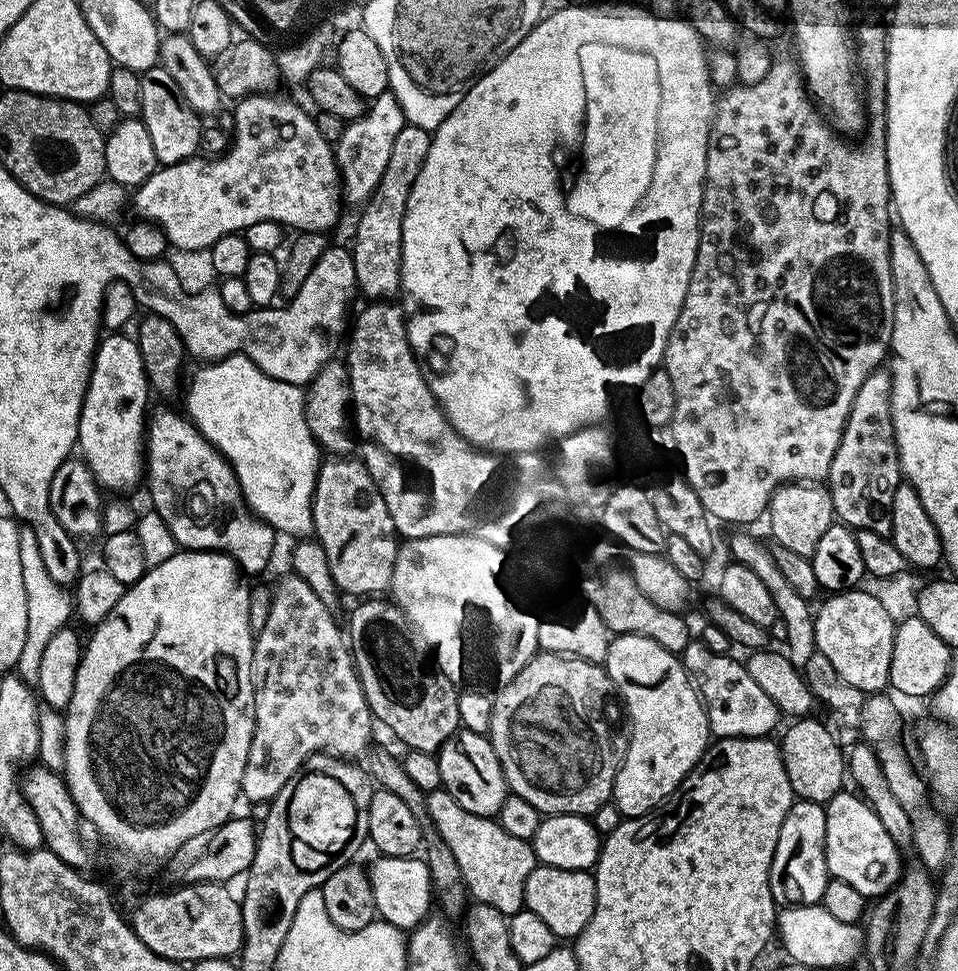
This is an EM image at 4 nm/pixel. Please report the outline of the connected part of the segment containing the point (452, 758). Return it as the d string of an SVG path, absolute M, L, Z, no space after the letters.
M457 731L451 740L440 747L436 756L436 766L440 771L440 788L448 792L450 798L475 816L495 817L502 802L510 794L504 780L502 768L492 749L492 741L479 732Z

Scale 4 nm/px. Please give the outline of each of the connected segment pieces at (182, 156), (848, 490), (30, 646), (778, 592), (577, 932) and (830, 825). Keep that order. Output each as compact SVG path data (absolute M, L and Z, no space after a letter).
M161 66L148 68L141 75L140 81L142 82L140 116L146 130L150 130L150 143L154 145L157 161L161 165L166 165L193 159L200 147L202 120L184 100L178 83L174 82L174 78Z
M881 366L868 375L862 386L858 386L858 394L854 394L840 445L826 477L835 519L853 529L874 530L874 534L886 537L892 534L894 490L902 483L900 455L896 449L895 424L892 421L893 385L893 373Z
M27 526L20 528L20 561L22 562L22 586L26 586L26 646L18 665L18 675L30 685L38 685L38 670L42 670L42 654L46 651L50 638L58 634L74 616L74 600L65 589L46 571L42 563L42 550L34 530Z
M740 530L737 532L740 533L728 544L729 550L732 551L731 559L735 563L746 566L754 574L758 574L762 586L766 586L766 590L770 590L770 598L774 598L777 617L782 622L786 622L786 638L783 643L788 647L786 648L786 655L790 663L797 666L810 663L812 656L817 655L816 622L813 605L804 600L802 594L798 594L798 590L794 590L794 586L790 586L790 582L786 582L782 570L778 570L778 566L767 547L764 549L754 537L747 536L744 533L747 531Z
M537 866L533 868L530 878L526 878L524 908L534 913L561 941L571 941L583 934L596 909L595 875L591 871L579 872Z
M841 790L836 797L828 801L824 813L826 814L826 862L828 863L828 875L833 880L847 882L858 890L866 898L881 898L887 896L895 886L900 883L902 869L900 870L901 845L890 838L886 832L878 814L867 801L861 798L855 791Z

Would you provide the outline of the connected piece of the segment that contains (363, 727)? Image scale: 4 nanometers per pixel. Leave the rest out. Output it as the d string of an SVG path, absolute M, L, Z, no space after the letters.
M289 575L289 580L284 581L280 589L275 589L272 605L270 606L270 614L266 618L266 626L262 626L260 632L255 633L254 643L252 646L252 686L256 689L256 697L254 698L254 706L256 707L256 725L254 726L254 734L250 742L250 754L246 758L246 770L244 777L240 783L241 789L245 793L252 792L252 796L256 800L260 800L267 794L274 794L278 790L282 790L282 786L286 786L286 782L290 782L293 774L299 770L304 761L310 759L311 756L323 753L327 750L331 755L337 758L360 758L364 751L368 748L368 743L372 740L372 724L374 725L374 717L368 703L364 697L364 691L360 685L360 679L356 677L356 666L352 663L352 653L349 645L346 643L345 633L336 625L333 609L328 608L318 598L318 594L314 594L314 590L310 590L310 586L306 581L300 579L299 576Z

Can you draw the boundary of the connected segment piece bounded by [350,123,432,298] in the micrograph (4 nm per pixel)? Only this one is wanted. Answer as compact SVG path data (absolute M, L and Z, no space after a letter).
M405 123L404 128L398 130L398 138L394 138L390 160L377 188L363 205L364 213L356 224L356 245L351 245L350 251L359 291L364 291L368 298L384 298L387 292L401 287L402 218L406 214L406 202L414 186L414 178L418 178L418 170L422 170L422 162L426 162L426 154L430 154L431 141L429 129Z

